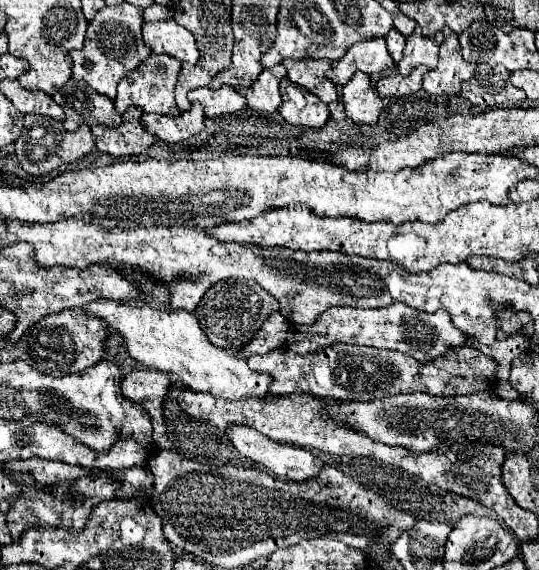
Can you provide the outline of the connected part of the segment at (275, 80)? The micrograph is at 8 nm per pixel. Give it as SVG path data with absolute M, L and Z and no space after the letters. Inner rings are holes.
M279 64L273 66L271 70L263 70L251 86L239 88L239 92L245 94L247 98L247 106L259 112L275 112L281 106L279 82L283 76L285 76L285 66Z

